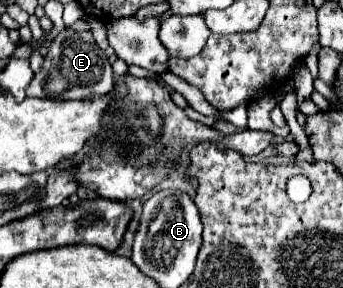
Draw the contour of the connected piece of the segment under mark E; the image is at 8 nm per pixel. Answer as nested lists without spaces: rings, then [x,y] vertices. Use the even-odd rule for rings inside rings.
[[[61,31],[49,45],[43,57],[43,67],[37,71],[27,87],[29,97],[45,97],[57,101],[83,99],[85,95],[105,95],[113,87],[113,71],[107,55],[95,45],[89,31]]]

